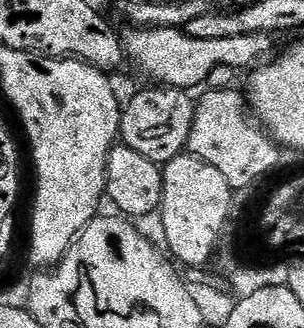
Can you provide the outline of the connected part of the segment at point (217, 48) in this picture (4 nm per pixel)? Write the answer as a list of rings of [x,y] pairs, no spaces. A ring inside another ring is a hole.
[[[130,28],[124,34],[125,52],[128,60],[146,77],[146,82],[160,83],[171,89],[193,91],[196,85],[204,86],[215,67],[235,67],[249,71],[264,62],[274,52],[274,38],[268,33],[243,35],[235,39],[191,39],[184,28],[139,29]]]

